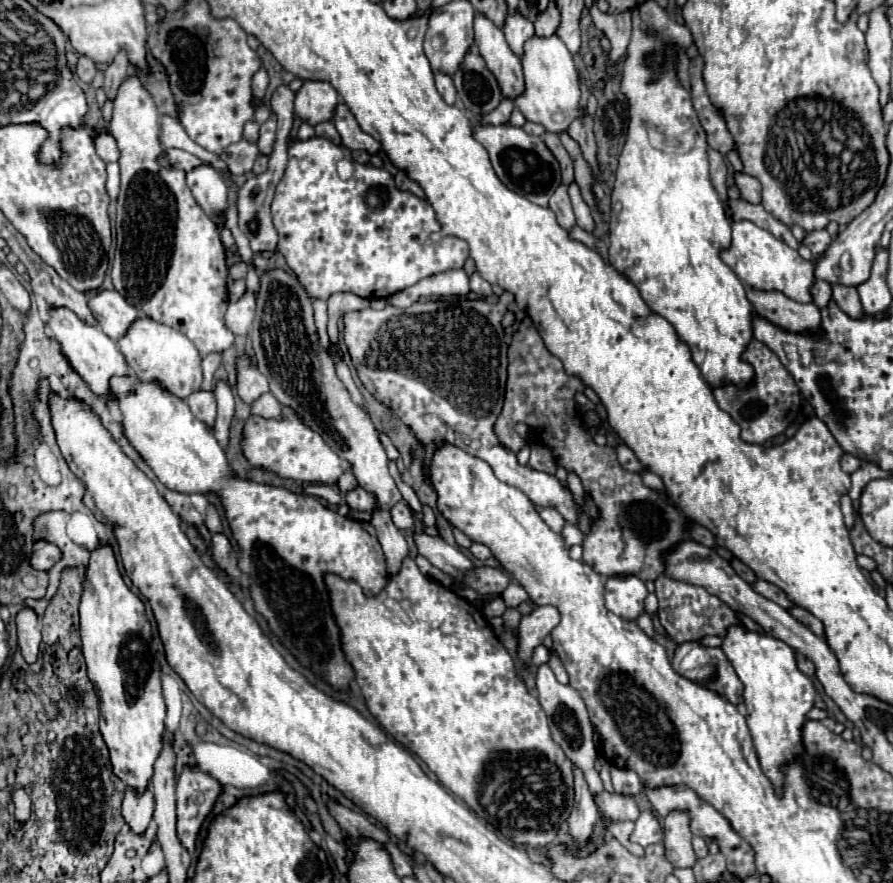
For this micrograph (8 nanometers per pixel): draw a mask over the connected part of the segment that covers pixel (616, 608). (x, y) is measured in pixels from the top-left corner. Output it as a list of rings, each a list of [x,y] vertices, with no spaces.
[[[613,575],[605,583],[605,607],[619,617],[635,619],[643,611],[645,583],[637,575]]]

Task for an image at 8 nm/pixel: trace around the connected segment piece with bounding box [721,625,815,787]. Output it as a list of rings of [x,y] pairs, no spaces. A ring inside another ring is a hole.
[[[731,625],[727,629],[721,649],[745,685],[745,719],[755,743],[755,751],[759,755],[761,769],[775,787],[781,787],[783,775],[779,771],[779,765],[787,763],[791,757],[803,751],[801,727],[807,721],[805,713],[813,707],[815,701],[813,681],[797,669],[795,651],[787,643],[771,635],[749,631],[743,625]]]

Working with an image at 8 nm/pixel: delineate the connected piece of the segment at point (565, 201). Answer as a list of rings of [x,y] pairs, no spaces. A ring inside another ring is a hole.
[[[559,185],[549,199],[549,209],[557,215],[557,221],[563,229],[571,229],[575,225],[575,215],[571,209],[571,201],[567,195],[567,185]]]

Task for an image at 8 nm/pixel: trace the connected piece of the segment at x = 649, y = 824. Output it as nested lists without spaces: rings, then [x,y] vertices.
[[[645,809],[639,815],[639,819],[635,821],[635,829],[631,833],[631,841],[639,843],[643,847],[663,841],[663,827],[661,827],[657,815],[651,809]]]

